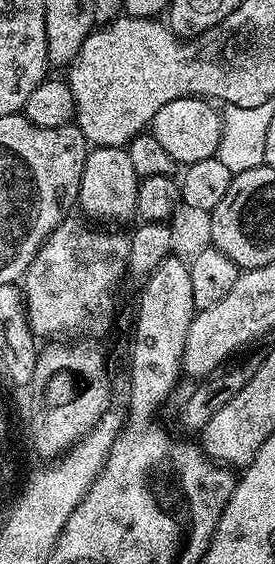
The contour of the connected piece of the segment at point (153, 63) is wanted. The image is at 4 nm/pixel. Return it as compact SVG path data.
M118 17L100 29L90 31L79 53L68 64L68 71L67 82L77 110L75 125L85 140L93 147L125 147L152 124L155 113L159 113L167 101L181 99L181 91L189 83L193 69L191 63L187 63L181 41L174 37L164 22Z

